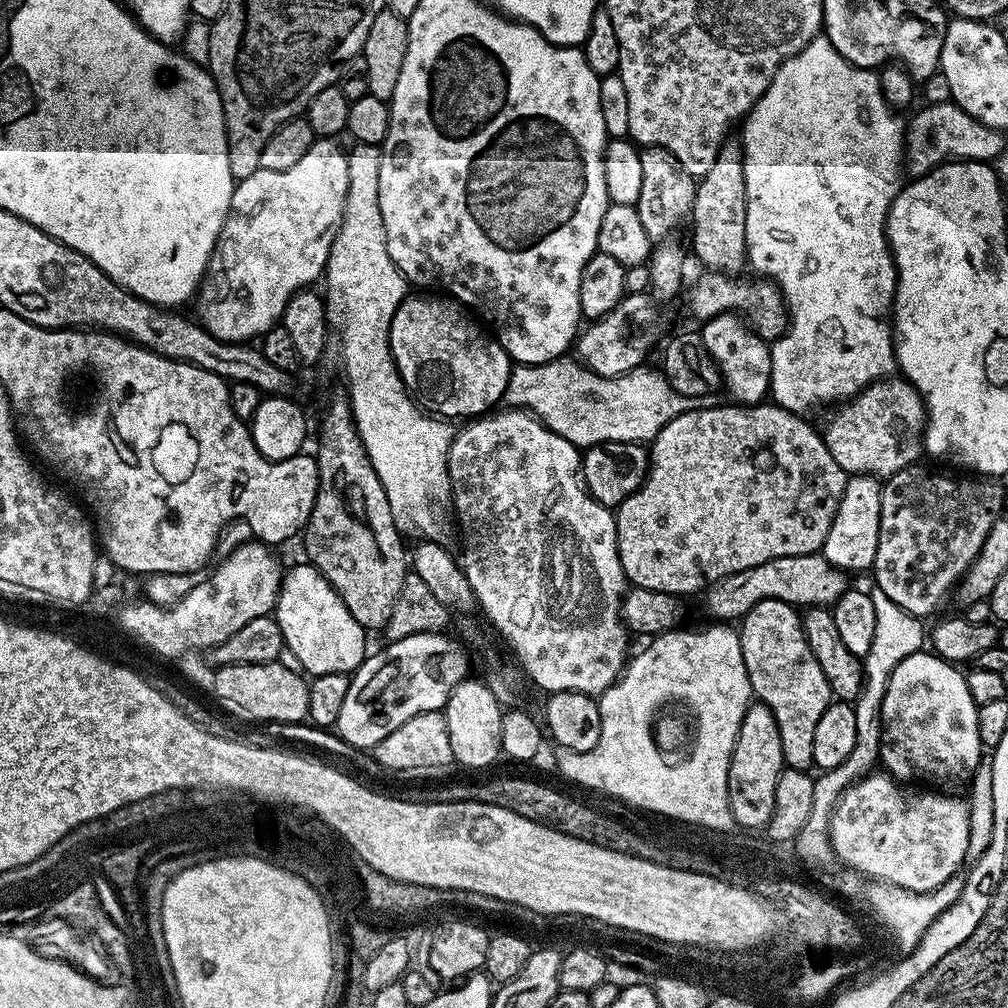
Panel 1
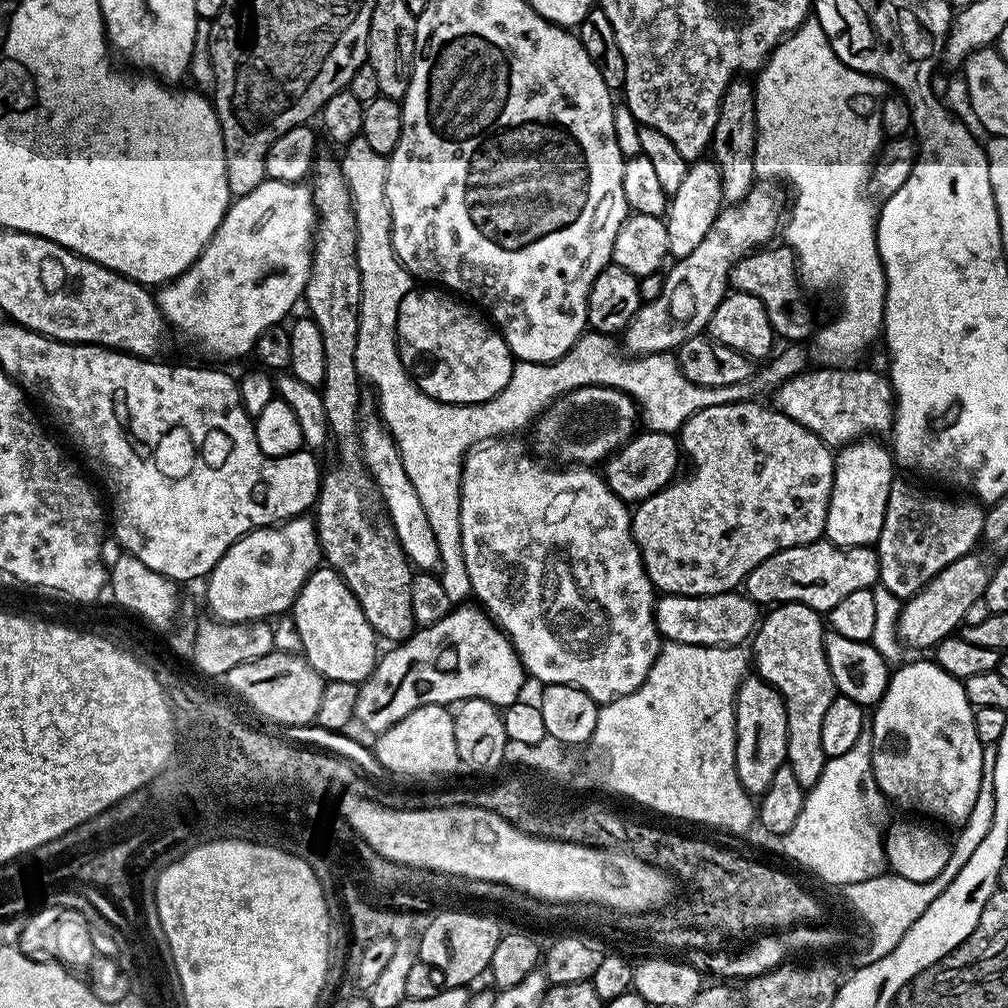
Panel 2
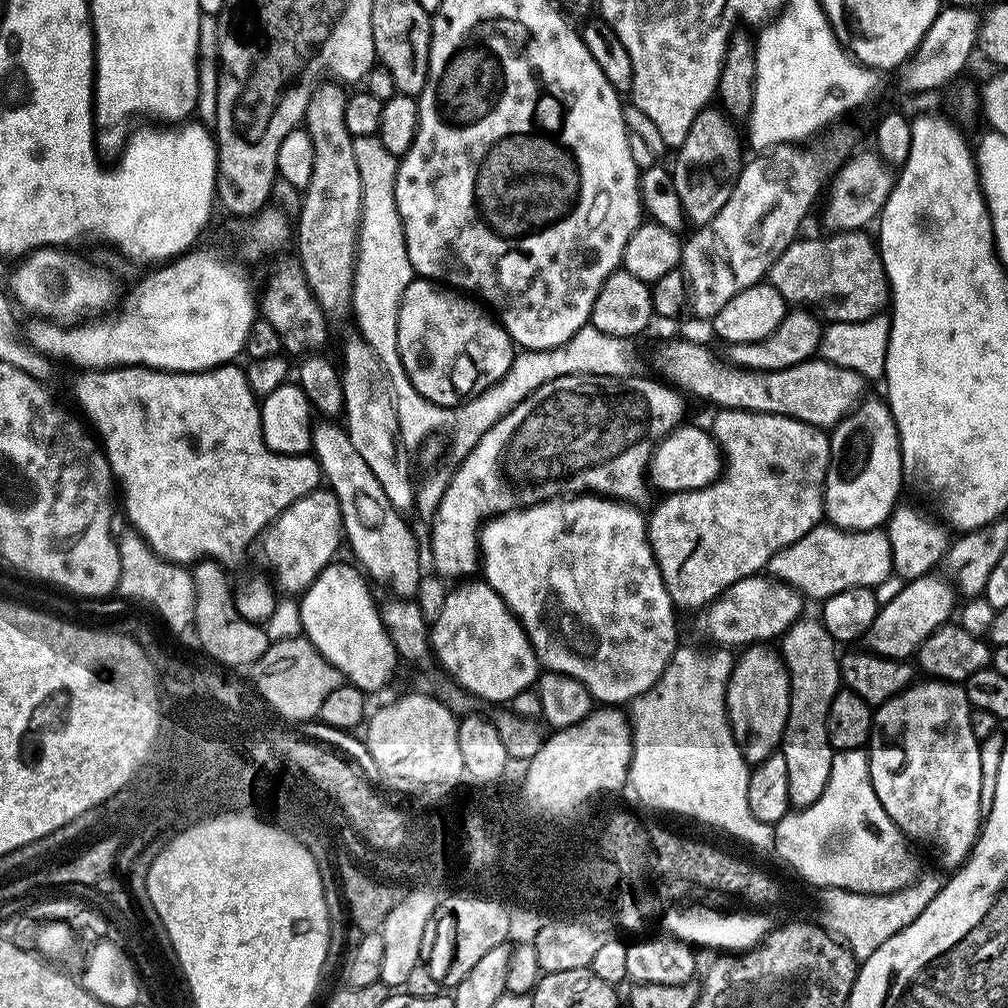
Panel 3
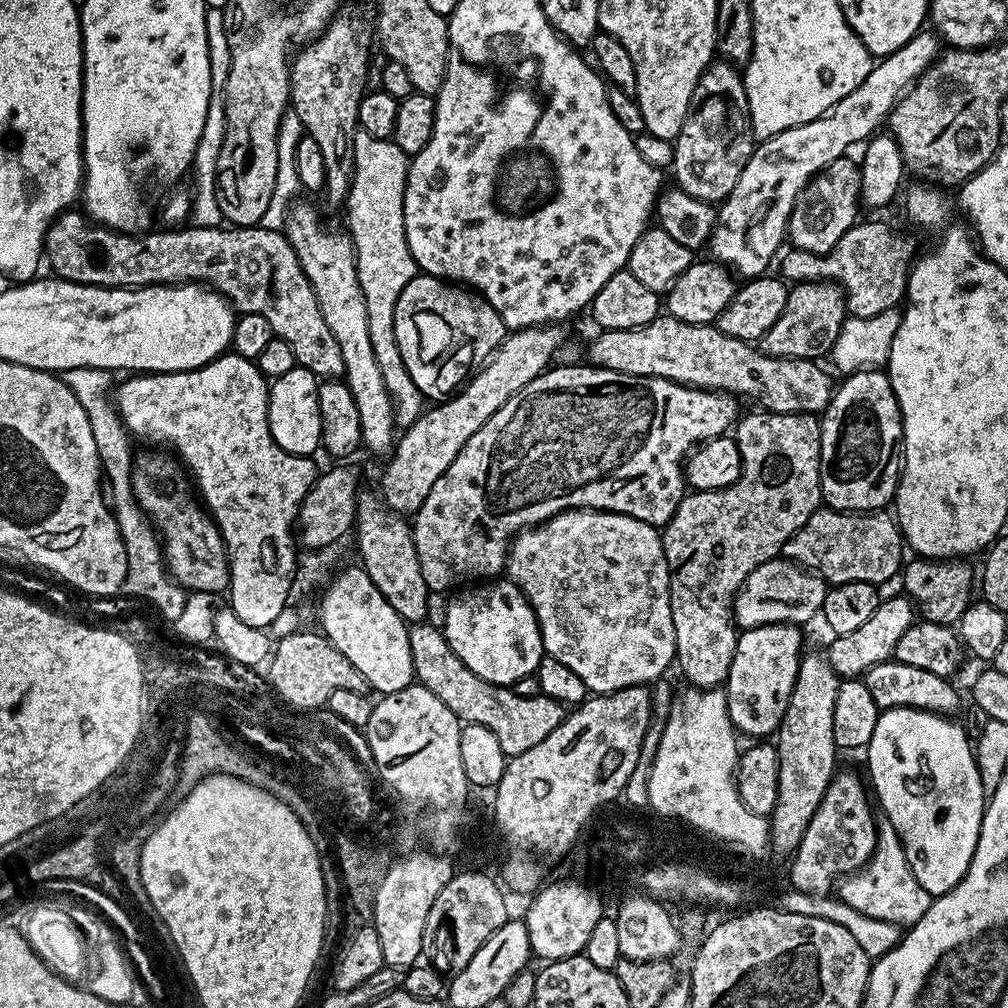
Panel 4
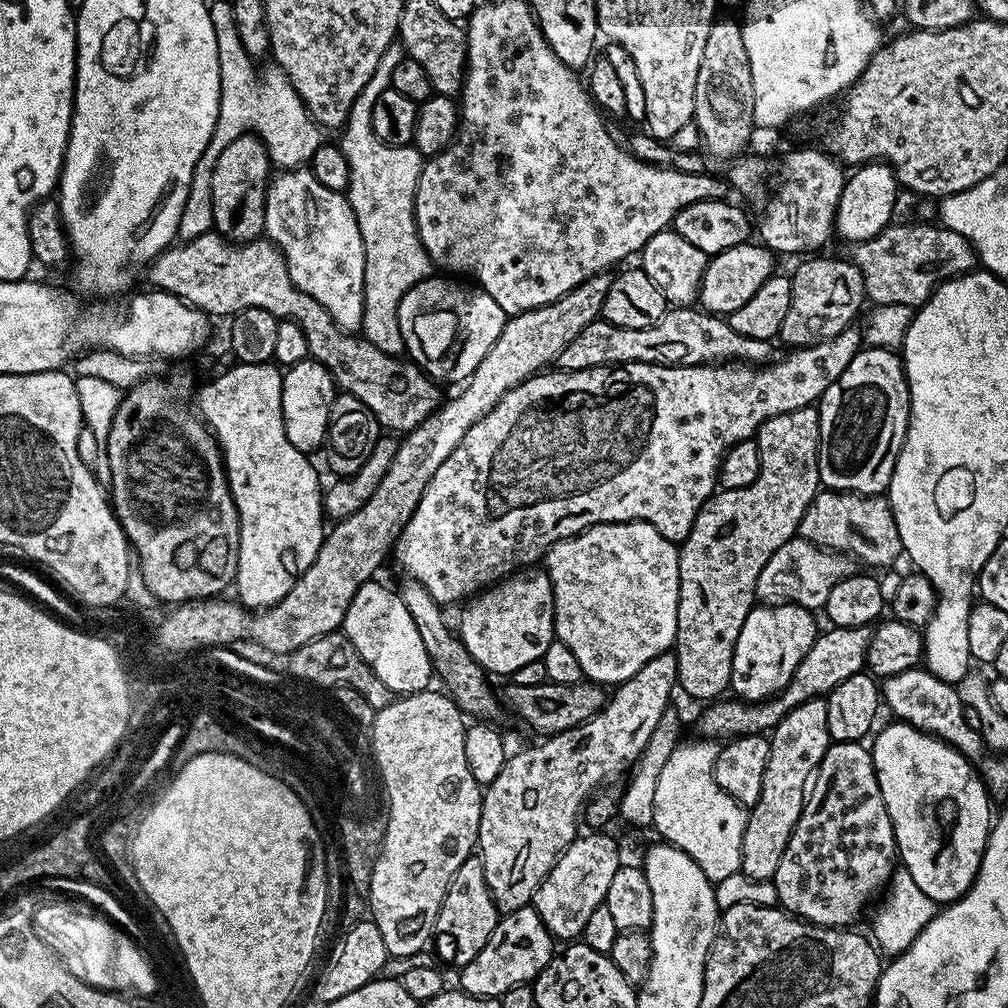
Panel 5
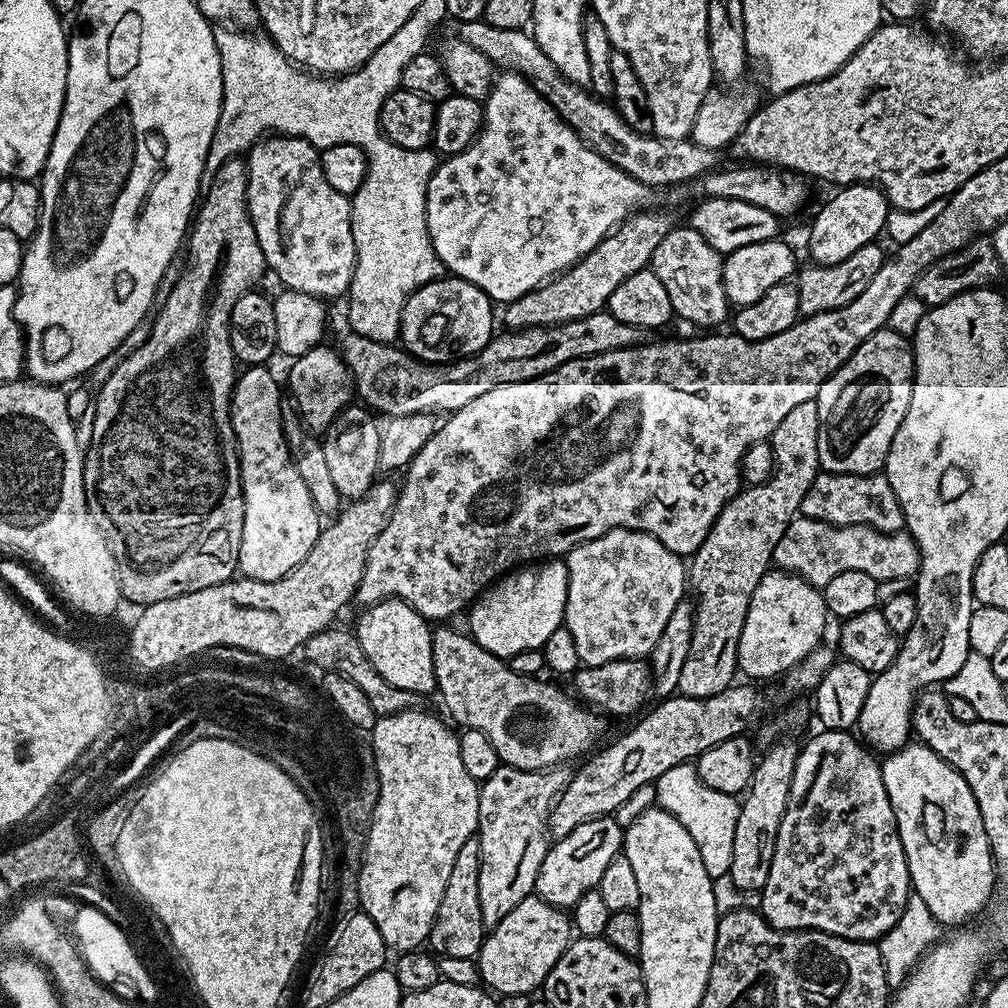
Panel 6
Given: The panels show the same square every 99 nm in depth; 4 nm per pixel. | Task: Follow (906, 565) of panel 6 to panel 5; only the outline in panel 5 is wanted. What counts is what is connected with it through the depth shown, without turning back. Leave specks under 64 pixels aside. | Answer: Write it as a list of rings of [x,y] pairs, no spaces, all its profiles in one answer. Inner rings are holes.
[[[793,538],[778,546],[770,562],[762,566],[756,583],[756,599],[765,604],[797,604],[809,610],[820,610],[826,598],[830,598],[830,590],[834,590],[842,578],[857,575],[857,572],[858,564],[853,557],[843,552],[829,552],[809,540]]]

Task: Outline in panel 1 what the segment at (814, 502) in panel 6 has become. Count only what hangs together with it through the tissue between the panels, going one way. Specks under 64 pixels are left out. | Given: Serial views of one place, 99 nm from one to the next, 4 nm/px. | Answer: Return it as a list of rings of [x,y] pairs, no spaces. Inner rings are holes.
[[[811,552],[801,556],[774,558],[762,566],[750,566],[738,574],[730,574],[717,584],[709,584],[703,593],[704,604],[720,622],[736,622],[754,610],[763,600],[781,600],[793,606],[831,606],[850,587],[849,577],[835,568],[822,554]]]

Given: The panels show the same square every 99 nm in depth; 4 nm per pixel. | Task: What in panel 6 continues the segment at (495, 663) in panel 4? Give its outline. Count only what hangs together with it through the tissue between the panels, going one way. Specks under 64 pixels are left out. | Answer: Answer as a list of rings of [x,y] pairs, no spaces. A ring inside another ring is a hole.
[[[549,558],[543,562],[521,566],[497,579],[491,587],[476,597],[468,612],[471,637],[478,642],[478,646],[501,658],[522,654],[522,650],[543,649],[546,638],[550,638],[550,634],[554,634],[554,630],[563,625],[567,593],[568,566],[563,559]]]

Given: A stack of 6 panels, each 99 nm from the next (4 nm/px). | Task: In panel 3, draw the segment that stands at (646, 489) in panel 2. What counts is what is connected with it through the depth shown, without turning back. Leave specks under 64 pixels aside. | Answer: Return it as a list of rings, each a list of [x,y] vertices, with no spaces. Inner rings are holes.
[[[681,423],[666,438],[662,438],[652,452],[652,460],[648,463],[648,479],[651,487],[660,491],[660,494],[671,494],[674,492],[689,492],[705,488],[714,483],[724,470],[724,457],[720,451],[720,445],[712,437],[707,427],[699,428],[696,424]]]

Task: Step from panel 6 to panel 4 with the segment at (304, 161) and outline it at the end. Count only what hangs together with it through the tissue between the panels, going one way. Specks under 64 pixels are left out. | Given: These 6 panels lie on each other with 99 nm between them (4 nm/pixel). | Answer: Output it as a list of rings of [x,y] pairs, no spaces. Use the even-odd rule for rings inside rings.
[[[296,204],[288,212],[283,231],[296,252],[298,262],[318,298],[322,318],[342,350],[343,379],[358,402],[358,416],[362,418],[363,447],[372,452],[391,453],[398,439],[398,425],[394,415],[394,401],[388,393],[386,378],[374,358],[374,346],[370,346],[370,322],[366,322],[366,302],[362,286],[358,282],[356,250],[347,231],[324,232],[320,212],[312,204]]]

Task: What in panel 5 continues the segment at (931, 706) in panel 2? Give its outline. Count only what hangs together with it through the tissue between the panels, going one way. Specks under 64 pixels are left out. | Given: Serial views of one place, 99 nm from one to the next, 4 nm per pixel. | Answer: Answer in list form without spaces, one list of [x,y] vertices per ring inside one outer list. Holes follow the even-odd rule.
[[[891,723],[880,733],[875,733],[876,741],[870,744],[870,751],[878,786],[882,790],[882,798],[886,802],[886,810],[896,835],[899,863],[910,874],[910,878],[922,886],[931,900],[959,900],[975,882],[980,860],[984,857],[984,848],[988,845],[988,834],[994,823],[994,812],[988,809],[990,793],[984,787],[977,769],[957,748],[951,748],[937,736],[919,732],[910,724]]]

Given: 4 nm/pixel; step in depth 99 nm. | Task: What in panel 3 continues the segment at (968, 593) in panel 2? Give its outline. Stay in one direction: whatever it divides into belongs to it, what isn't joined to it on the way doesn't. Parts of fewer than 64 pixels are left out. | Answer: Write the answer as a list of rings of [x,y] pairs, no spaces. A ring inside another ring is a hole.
[[[929,574],[909,580],[890,602],[879,605],[870,630],[862,637],[867,651],[891,660],[915,657],[919,648],[935,631],[953,619],[958,608],[958,593],[943,575]]]

